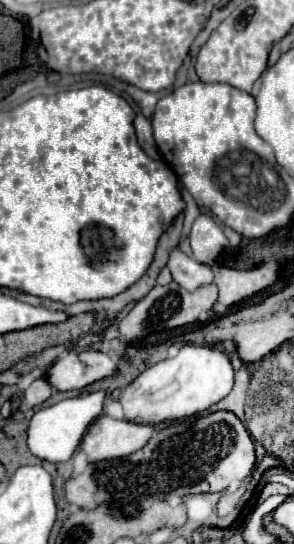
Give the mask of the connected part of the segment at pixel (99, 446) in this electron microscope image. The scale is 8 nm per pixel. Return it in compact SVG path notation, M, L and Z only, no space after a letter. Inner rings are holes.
M99 416L83 436L79 448L87 454L87 460L91 464L125 458L131 452L143 448L151 434L153 428L147 428L143 424L131 424L125 420L113 420L109 416Z

